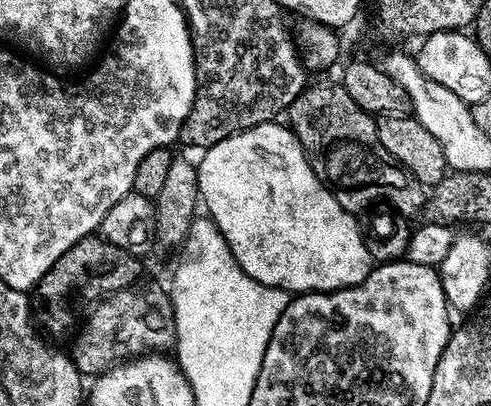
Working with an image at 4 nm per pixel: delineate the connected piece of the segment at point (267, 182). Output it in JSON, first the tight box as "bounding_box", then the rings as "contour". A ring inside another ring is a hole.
{"bounding_box":[197,122,375,294],"contour":[[[270,122],[260,124],[254,128],[243,130],[239,134],[231,134],[231,138],[223,138],[215,146],[204,149],[200,153],[201,160],[197,164],[197,190],[200,203],[206,208],[208,219],[213,221],[213,225],[223,234],[223,238],[231,254],[237,259],[240,266],[255,282],[266,284],[272,288],[281,288],[290,294],[304,294],[307,292],[338,292],[340,288],[350,288],[359,282],[363,282],[369,277],[370,268],[374,267],[375,261],[367,254],[367,246],[361,237],[361,226],[358,217],[347,211],[334,198],[333,193],[326,188],[323,181],[315,174],[315,170],[309,164],[304,150],[297,142],[297,136],[293,129],[281,122]]]}

